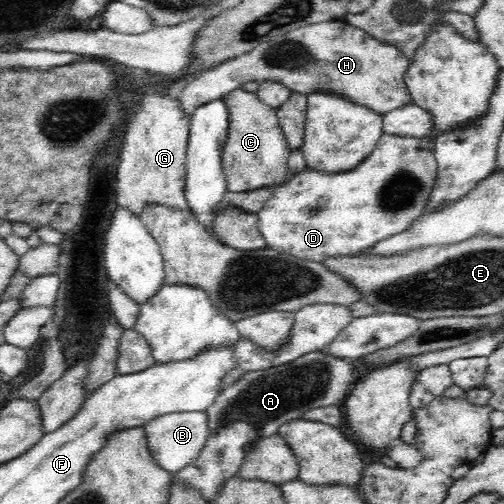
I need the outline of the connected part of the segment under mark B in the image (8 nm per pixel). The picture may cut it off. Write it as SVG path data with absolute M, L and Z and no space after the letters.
M206 411L163 414L149 420L143 427L146 433L148 450L154 460L158 463L158 466L173 474L198 458L210 436Z

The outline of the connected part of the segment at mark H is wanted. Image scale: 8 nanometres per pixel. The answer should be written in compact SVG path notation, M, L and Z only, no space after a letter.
M346 20L318 22L275 37L191 78L178 97L186 114L192 115L199 106L252 81L278 81L306 96L314 91L330 91L380 114L413 103L405 83L408 57L396 46L379 42Z

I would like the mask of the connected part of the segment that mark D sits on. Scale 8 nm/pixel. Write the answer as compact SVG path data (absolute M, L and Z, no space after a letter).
M384 133L380 138L380 142L374 147L374 150L352 170L330 173L307 168L301 173L290 176L284 185L277 186L274 190L274 194L268 198L268 202L260 209L260 212L257 212L259 215L259 231L262 233L264 241L266 241L266 244L268 244L270 249L276 250L277 252L305 260L322 262L333 257L358 255L362 250L374 246L374 243L382 242L384 238L390 238L393 234L406 230L415 218L422 216L424 213L424 208L426 208L428 198L430 198L430 192L432 192L432 188L434 188L434 184L436 184L437 160L434 147L435 144L432 137L401 137Z

